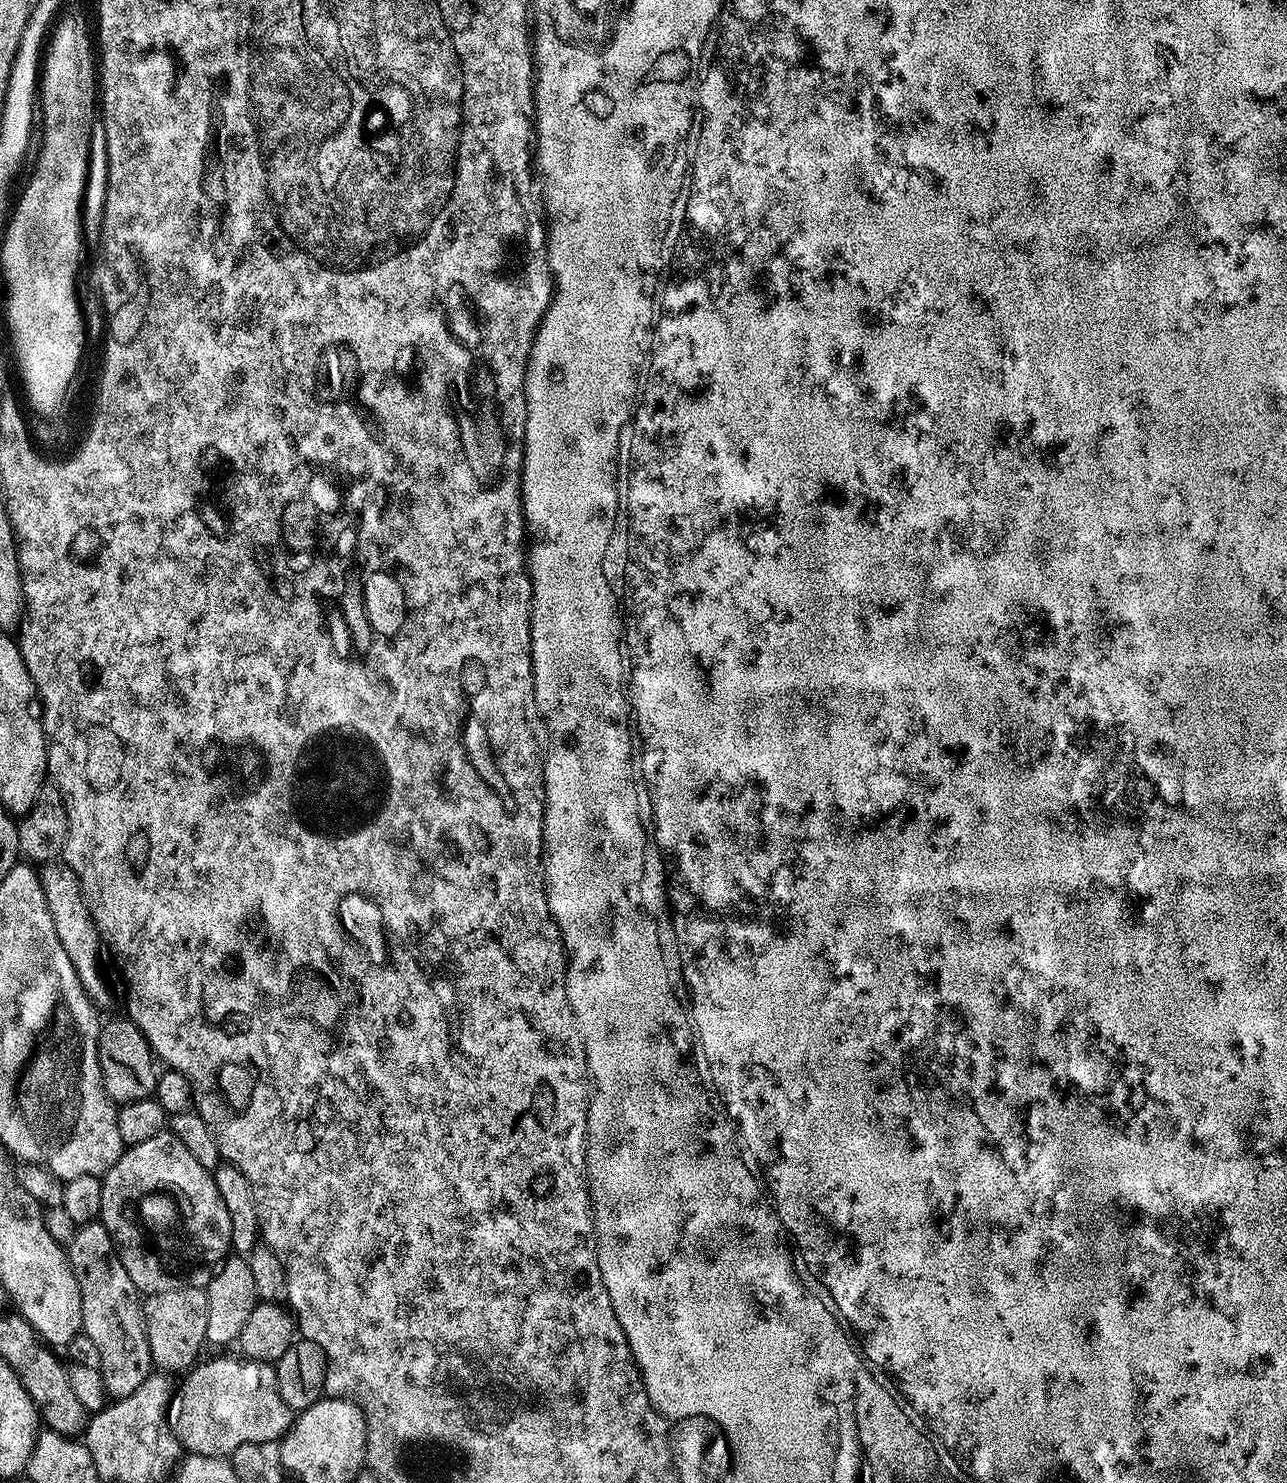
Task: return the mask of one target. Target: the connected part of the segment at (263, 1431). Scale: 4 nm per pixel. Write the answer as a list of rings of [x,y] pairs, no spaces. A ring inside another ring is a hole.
[[[216,1356],[213,1360],[206,1361],[207,1359],[205,1359],[203,1362],[197,1363],[195,1367],[183,1377],[183,1380],[185,1379],[184,1385],[182,1385],[181,1388],[179,1385],[178,1390],[172,1393],[170,1401],[170,1423],[172,1425],[172,1430],[176,1433],[181,1445],[193,1456],[218,1456],[221,1458],[228,1458],[231,1457],[234,1450],[238,1450],[238,1446],[242,1446],[243,1444],[268,1446],[271,1440],[273,1440],[273,1442],[279,1441],[284,1433],[292,1427],[294,1413],[290,1406],[286,1406],[286,1402],[282,1402],[282,1396],[278,1394],[273,1365],[264,1364],[260,1360],[250,1360],[247,1358],[239,1359],[240,1360],[235,1360],[232,1356]]]

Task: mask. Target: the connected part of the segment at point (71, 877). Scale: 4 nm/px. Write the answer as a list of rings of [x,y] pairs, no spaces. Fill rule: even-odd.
[[[49,862],[39,869],[42,890],[46,894],[46,906],[50,910],[50,918],[54,918],[54,930],[58,934],[58,942],[66,954],[70,954],[70,962],[74,962],[74,970],[86,990],[88,999],[97,1006],[108,1004],[112,1000],[112,992],[100,973],[100,952],[102,956],[102,941],[100,931],[92,921],[92,914],[88,911],[88,903],[80,893],[78,878],[68,865],[63,862]]]

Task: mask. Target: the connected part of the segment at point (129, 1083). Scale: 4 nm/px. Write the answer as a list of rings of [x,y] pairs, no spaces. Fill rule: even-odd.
[[[123,1019],[112,1020],[108,1025],[105,1023],[98,1041],[98,1062],[104,1089],[117,1106],[149,1099],[155,1093],[158,1075],[158,1064],[152,1047],[148,1045],[148,1039],[131,1019]]]

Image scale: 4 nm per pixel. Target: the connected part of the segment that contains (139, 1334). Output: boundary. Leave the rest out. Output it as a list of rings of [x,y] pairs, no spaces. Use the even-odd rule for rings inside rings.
[[[93,1222],[79,1225],[68,1241],[66,1251],[72,1273],[78,1282],[78,1290],[82,1294],[83,1335],[88,1336],[90,1342],[94,1342],[94,1347],[98,1349],[98,1355],[102,1358],[99,1370],[104,1379],[104,1389],[108,1391],[109,1397],[121,1400],[134,1394],[134,1390],[138,1390],[138,1386],[142,1386],[142,1382],[146,1382],[146,1378],[154,1372],[150,1342],[146,1338],[141,1297],[136,1291],[134,1282],[130,1282],[130,1274],[126,1274],[126,1266],[122,1266],[120,1261],[118,1245],[104,1224]]]

